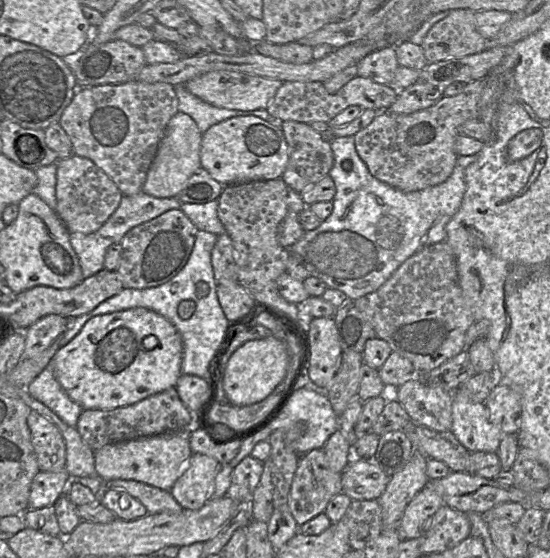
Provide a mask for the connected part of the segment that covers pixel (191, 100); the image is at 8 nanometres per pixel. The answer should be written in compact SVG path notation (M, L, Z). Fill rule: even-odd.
M184 85L173 87L178 98L179 111L189 115L201 133L205 133L212 125L236 116L257 116L281 128L282 121L272 117L265 109L240 111L219 108L196 97Z

